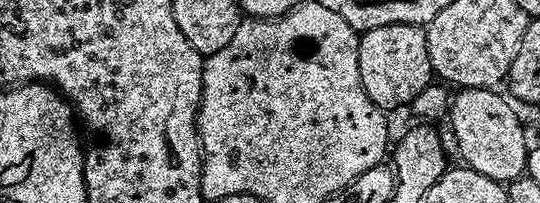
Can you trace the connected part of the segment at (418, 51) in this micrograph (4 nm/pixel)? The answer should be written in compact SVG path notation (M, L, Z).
M386 25L385 27L377 27L376 29L368 29L360 36L359 39L359 61L360 61L360 75L361 83L364 84L364 89L369 95L369 99L373 103L380 106L384 111L391 111L398 105L410 106L416 99L417 95L421 95L421 91L425 91L425 87L432 84L433 74L431 71L431 64L429 63L429 47L427 46L427 30L422 25Z

